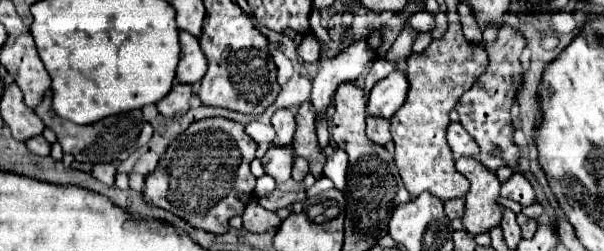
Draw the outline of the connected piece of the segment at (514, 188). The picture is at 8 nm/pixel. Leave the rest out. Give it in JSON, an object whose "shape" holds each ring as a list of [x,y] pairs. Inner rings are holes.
{"shape":[[[513,173],[505,183],[501,183],[501,197],[513,199],[513,201],[517,201],[521,205],[535,203],[533,187],[521,173]]]}

